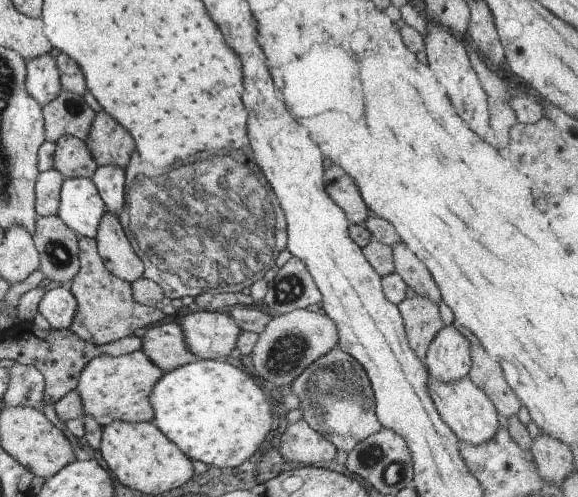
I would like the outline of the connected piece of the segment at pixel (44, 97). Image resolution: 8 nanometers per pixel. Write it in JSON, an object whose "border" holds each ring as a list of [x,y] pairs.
{"border":[[[43,54],[27,62],[27,92],[44,107],[62,90],[57,60],[51,54]]]}

